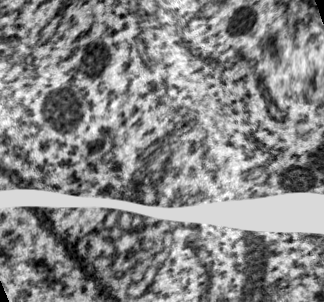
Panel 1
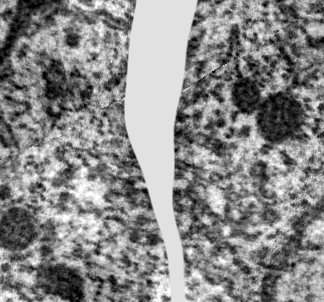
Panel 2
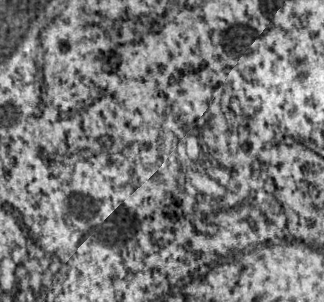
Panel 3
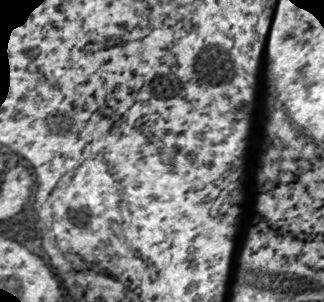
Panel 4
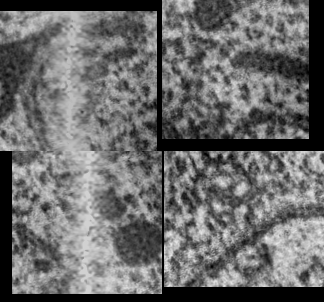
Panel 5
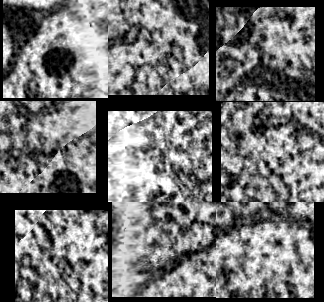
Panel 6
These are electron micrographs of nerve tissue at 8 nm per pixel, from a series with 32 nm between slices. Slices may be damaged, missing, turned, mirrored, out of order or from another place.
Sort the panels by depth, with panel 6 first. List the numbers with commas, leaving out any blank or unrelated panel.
6, 1, 4, 5, 3, 2

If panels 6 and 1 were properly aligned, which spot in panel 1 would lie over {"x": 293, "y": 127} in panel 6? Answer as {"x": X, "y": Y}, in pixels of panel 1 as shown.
{"x": 207, "y": 273}

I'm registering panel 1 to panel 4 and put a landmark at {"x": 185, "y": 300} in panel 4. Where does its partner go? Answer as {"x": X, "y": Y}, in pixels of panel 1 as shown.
{"x": 296, "y": 148}

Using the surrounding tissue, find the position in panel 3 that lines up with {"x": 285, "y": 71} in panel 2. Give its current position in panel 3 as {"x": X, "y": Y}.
{"x": 55, "y": 245}

